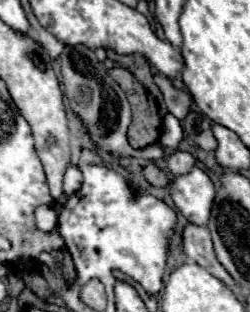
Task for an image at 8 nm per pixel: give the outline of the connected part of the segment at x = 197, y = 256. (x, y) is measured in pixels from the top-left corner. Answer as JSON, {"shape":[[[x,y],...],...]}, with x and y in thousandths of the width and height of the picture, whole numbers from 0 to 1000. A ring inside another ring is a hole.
{"shape":[[[748,718],[732,731],[732,776],[724,776],[724,808],[748,814],[772,840],[836,865],[860,891],[900,904],[908,917],[932,917],[932,891],[908,878],[908,865],[868,840],[860,808],[852,808],[852,776],[836,756],[836,737],[820,724],[780,724]]]}

